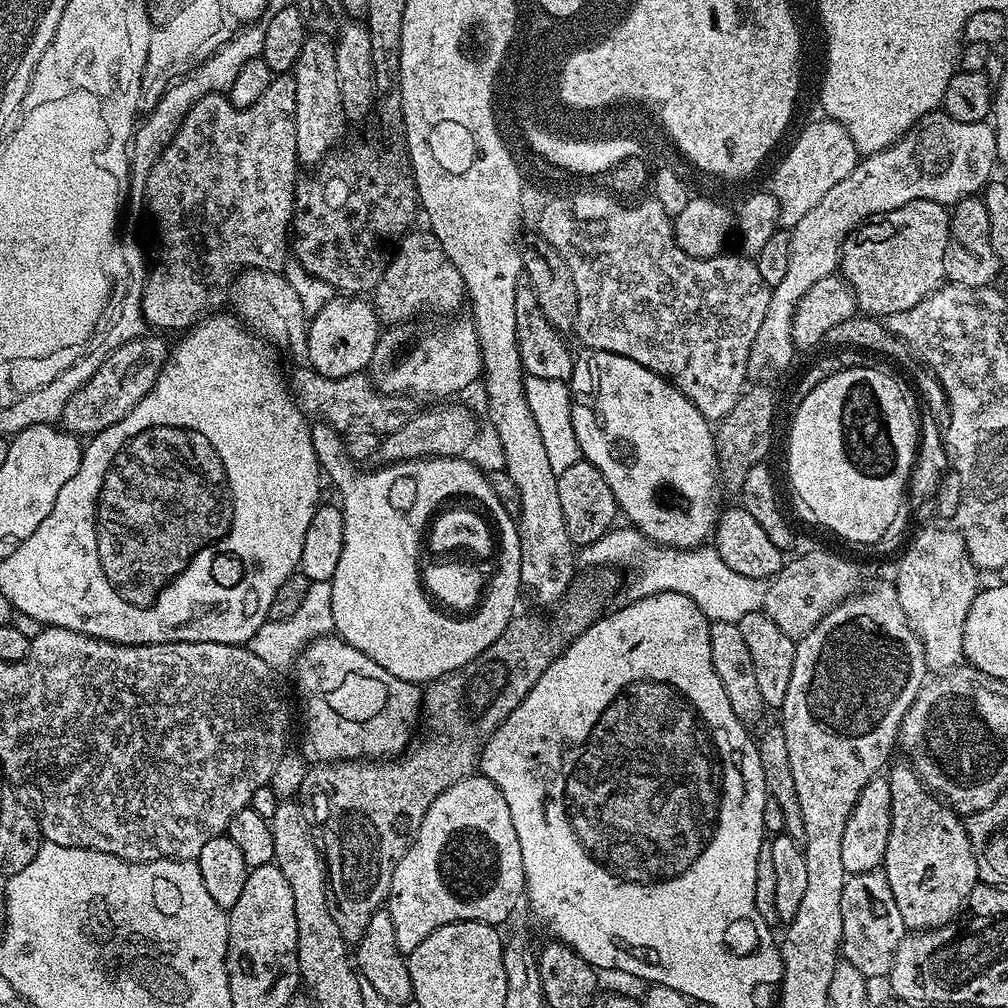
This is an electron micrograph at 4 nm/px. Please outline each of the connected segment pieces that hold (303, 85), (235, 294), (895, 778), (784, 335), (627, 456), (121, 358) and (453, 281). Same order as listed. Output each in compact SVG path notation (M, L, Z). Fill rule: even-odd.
M312 34L298 54L296 77L296 158L301 165L315 166L341 143L346 117L342 106L342 90L338 90L338 66L334 63L335 43L327 36Z
M245 268L230 289L231 307L239 314L251 331L281 353L289 352L294 359L303 361L308 355L308 327L297 291L284 274L267 272L261 268Z
M904 762L894 764L886 772L890 784L892 817L890 818L890 838L886 842L886 854L882 867L890 882L894 902L898 902L898 910L902 913L905 929L942 928L953 923L951 920L955 918L956 911L967 902L972 887L978 884L980 871L972 853L972 843L968 840L968 831L964 829L961 817L953 812L947 803L941 802L925 788L913 768Z
M942 110L927 112L913 128L900 139L895 140L888 148L881 152L873 152L865 155L857 163L856 169L838 186L790 229L790 262L787 263L787 273L782 282L774 286L770 294L770 306L766 306L766 318L762 318L762 326L758 329L758 338L754 338L754 346L750 350L748 359L749 369L753 373L760 372L763 368L784 368L792 360L794 345L792 342L792 319L798 302L814 286L814 282L833 275L840 266L840 251L845 238L856 229L858 224L865 220L873 219L882 212L889 212L898 206L906 206L915 200L933 200L945 206L957 204L968 196L975 196L983 189L989 180L993 179L992 167L997 167L996 147L994 146L994 134L991 123L971 124L970 122L954 122Z
M584 350L575 357L572 365L572 378L570 381L570 391L572 393L572 425L576 441L580 447L580 455L583 459L590 461L606 478L606 486L616 499L617 509L621 513L628 515L627 523L631 527L637 528L646 539L661 548L699 548L705 543L704 540L713 535L716 531L716 521L720 519L722 503L720 504L720 492L722 485L720 482L720 473L716 463L716 437L714 435L713 425L704 417L699 410L682 395L673 384L669 384L664 377L646 370L638 362L634 362L625 356L619 356L613 352L594 352Z
M140 335L136 340L118 346L106 357L102 366L90 374L87 382L70 394L70 402L66 402L58 421L63 431L71 432L77 438L97 436L102 430L114 426L114 422L122 422L122 418L126 418L126 414L130 414L130 410L146 398L158 374L164 369L170 351L170 344L160 337L163 335L150 335Z
M430 230L416 231L404 233L374 290L376 314L388 326L428 314L424 312L431 308L437 308L440 314L455 313L455 308L466 298L462 274L458 274L458 266L446 258L446 250L442 250L438 238Z

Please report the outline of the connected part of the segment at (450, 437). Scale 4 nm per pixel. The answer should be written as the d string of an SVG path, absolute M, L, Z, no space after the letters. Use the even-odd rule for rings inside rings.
M440 402L437 408L428 408L416 417L405 419L403 426L380 440L379 459L384 462L427 460L434 456L461 457L467 445L478 435L476 416L456 402Z

